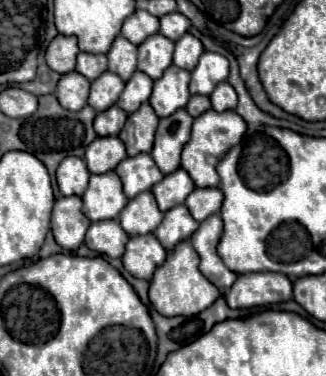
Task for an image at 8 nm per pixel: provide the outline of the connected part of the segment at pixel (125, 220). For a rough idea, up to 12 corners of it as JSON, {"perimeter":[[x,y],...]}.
{"perimeter":[[151,192],[129,200],[119,224],[129,236],[155,232],[163,214]]}

